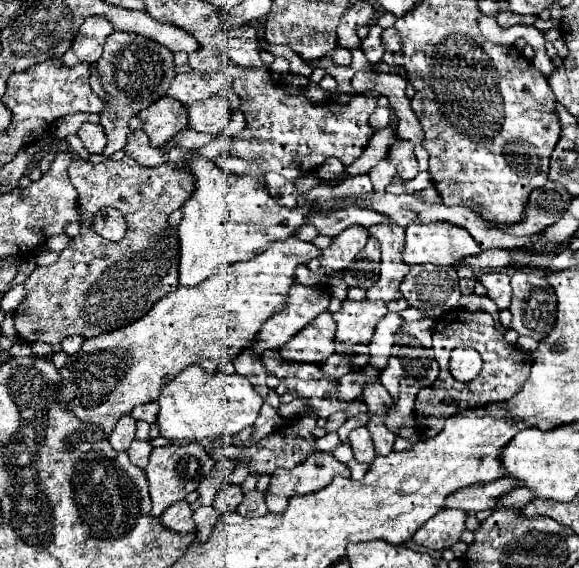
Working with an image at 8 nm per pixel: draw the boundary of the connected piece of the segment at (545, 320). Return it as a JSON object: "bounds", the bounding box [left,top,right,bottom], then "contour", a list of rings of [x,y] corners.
{"bounds":[509,270,557,342],"contour":[[[519,270],[511,276],[511,286],[513,286],[513,300],[509,306],[509,310],[513,314],[511,328],[517,334],[529,336],[537,342],[545,340],[551,334],[555,320],[557,320],[557,296],[555,296],[553,288],[547,284],[545,272],[543,270],[533,270],[533,272]]]}

